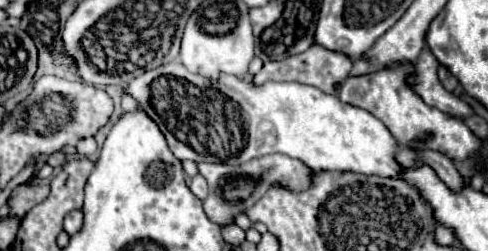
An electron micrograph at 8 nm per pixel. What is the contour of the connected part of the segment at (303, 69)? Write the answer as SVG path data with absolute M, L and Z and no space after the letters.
M310 46L306 52L302 54L294 54L288 56L280 62L268 62L262 66L262 70L256 74L254 82L266 82L266 80L278 80L278 82L300 82L300 84L308 84L308 86L316 86L326 94L336 94L334 86L342 84L342 80L350 74L352 68L352 60L344 58L344 54L336 54L332 50L324 50L320 46Z

